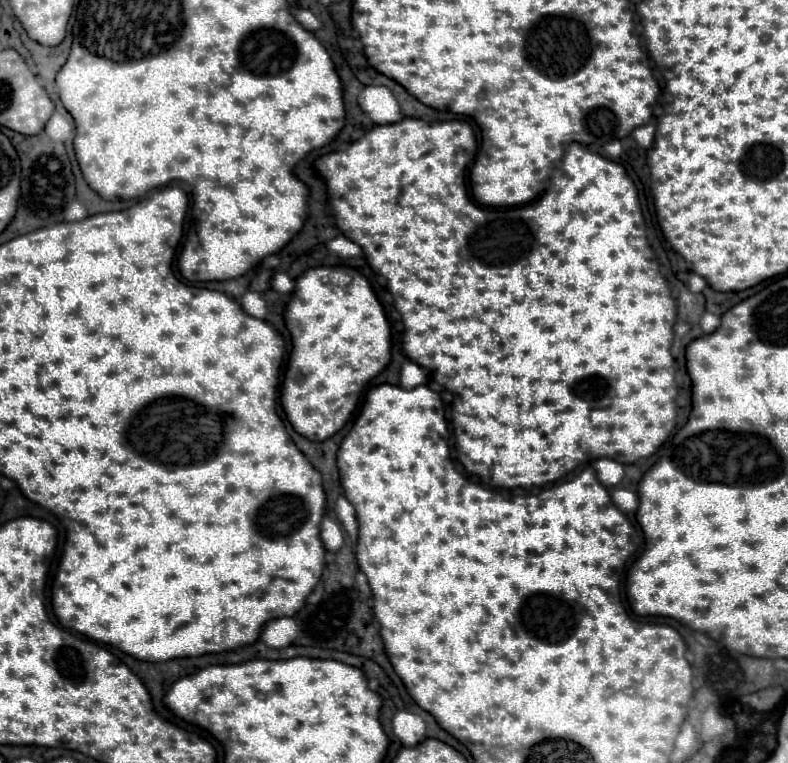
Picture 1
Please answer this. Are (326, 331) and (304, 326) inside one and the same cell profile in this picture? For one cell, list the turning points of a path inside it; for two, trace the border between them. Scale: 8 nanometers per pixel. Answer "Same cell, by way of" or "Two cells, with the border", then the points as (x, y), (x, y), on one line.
Same cell, by way of (315, 332)

